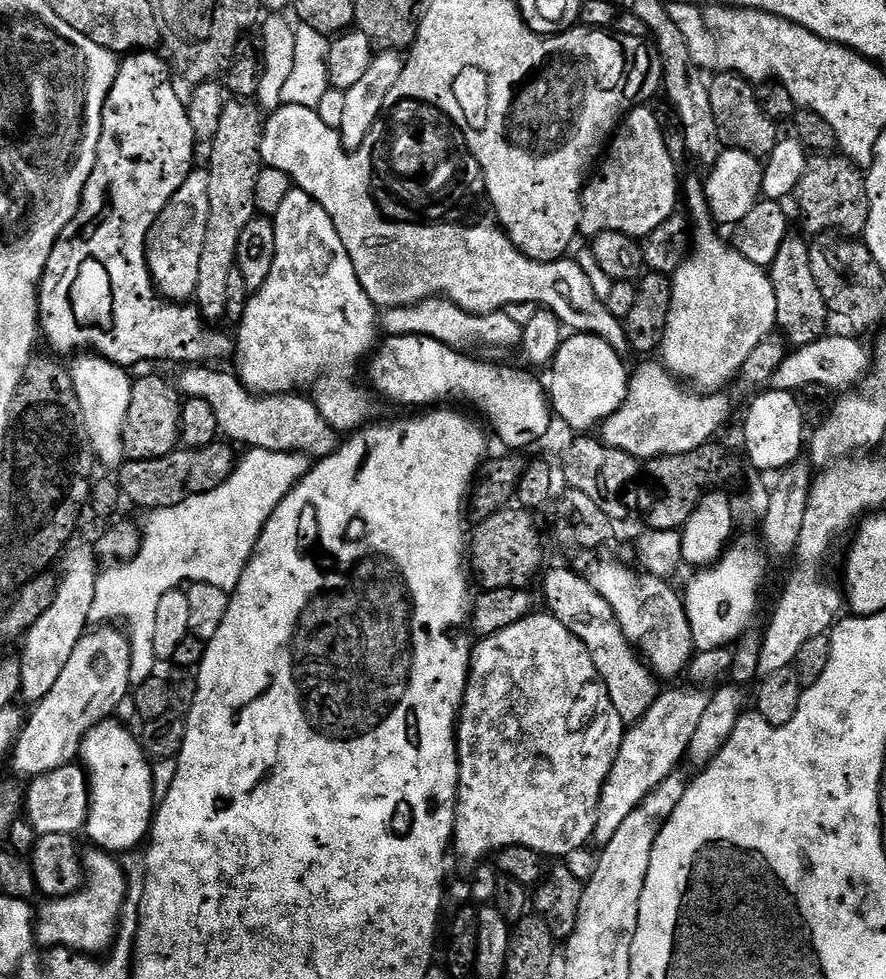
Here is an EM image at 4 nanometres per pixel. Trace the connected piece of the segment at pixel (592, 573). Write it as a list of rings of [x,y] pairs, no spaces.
[[[596,560],[586,569],[590,586],[610,602],[629,641],[636,645],[657,677],[676,676],[689,667],[697,651],[681,593],[676,593],[660,574],[648,575],[616,560]]]

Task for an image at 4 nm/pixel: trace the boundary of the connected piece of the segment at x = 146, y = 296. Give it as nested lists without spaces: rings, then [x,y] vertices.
[[[141,50],[125,55],[119,61],[116,80],[104,103],[96,165],[84,187],[80,208],[62,230],[38,285],[38,324],[53,353],[94,350],[103,360],[129,370],[147,360],[173,360],[184,366],[200,366],[212,362],[208,360],[222,359],[234,348],[233,337],[219,332],[216,329],[219,327],[209,326],[199,308],[188,302],[165,300],[156,291],[148,269],[148,232],[184,179],[193,172],[192,159],[198,147],[185,101],[182,96],[180,100],[172,85],[173,73],[170,68],[168,73],[167,66],[156,54],[152,50]]]

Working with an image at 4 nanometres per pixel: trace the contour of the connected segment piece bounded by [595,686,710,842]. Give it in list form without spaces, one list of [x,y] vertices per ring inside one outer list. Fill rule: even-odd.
[[[689,686],[690,688],[672,688],[669,692],[661,691],[652,707],[647,710],[635,724],[631,725],[624,733],[624,741],[618,750],[618,758],[606,782],[602,798],[600,799],[600,814],[596,823],[595,839],[606,842],[618,834],[622,822],[634,814],[636,807],[645,800],[656,787],[663,782],[671,772],[681,767],[680,759],[684,760],[688,755],[688,747],[694,738],[694,730],[698,730],[698,722],[702,722],[702,714],[706,714],[706,708],[710,699],[709,693],[700,686]]]

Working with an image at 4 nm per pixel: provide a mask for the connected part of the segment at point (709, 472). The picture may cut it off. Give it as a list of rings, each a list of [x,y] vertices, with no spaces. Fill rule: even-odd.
[[[716,442],[703,444],[698,450],[686,454],[670,454],[647,461],[646,472],[652,475],[654,483],[660,487],[664,497],[652,508],[648,516],[647,527],[657,534],[663,532],[679,533],[685,522],[694,514],[700,500],[709,492],[719,489],[723,480],[732,480],[739,474],[740,468],[732,460],[724,460],[724,452]]]

